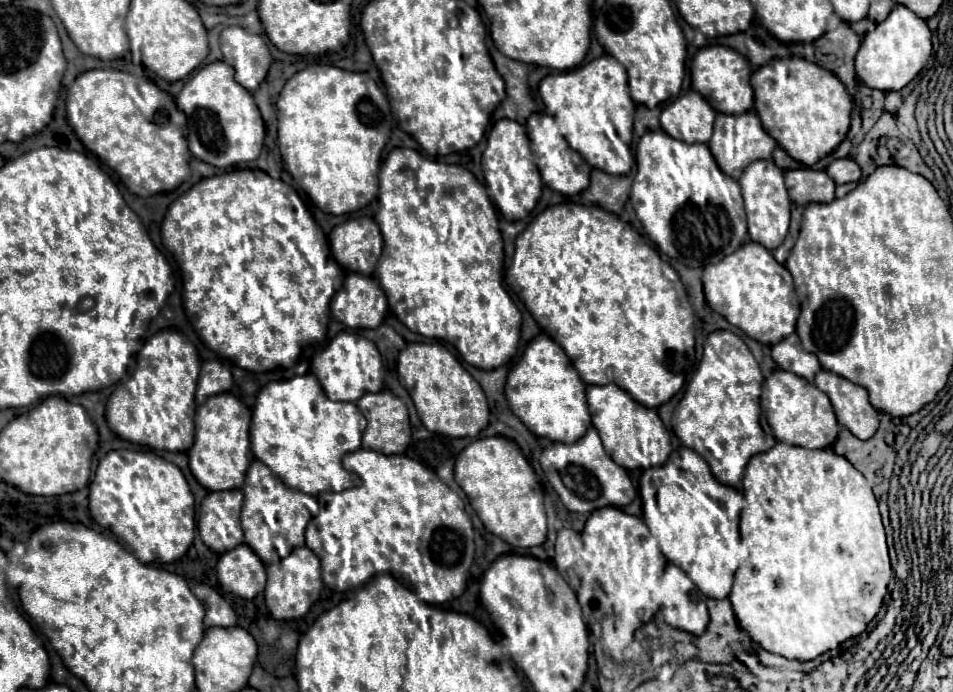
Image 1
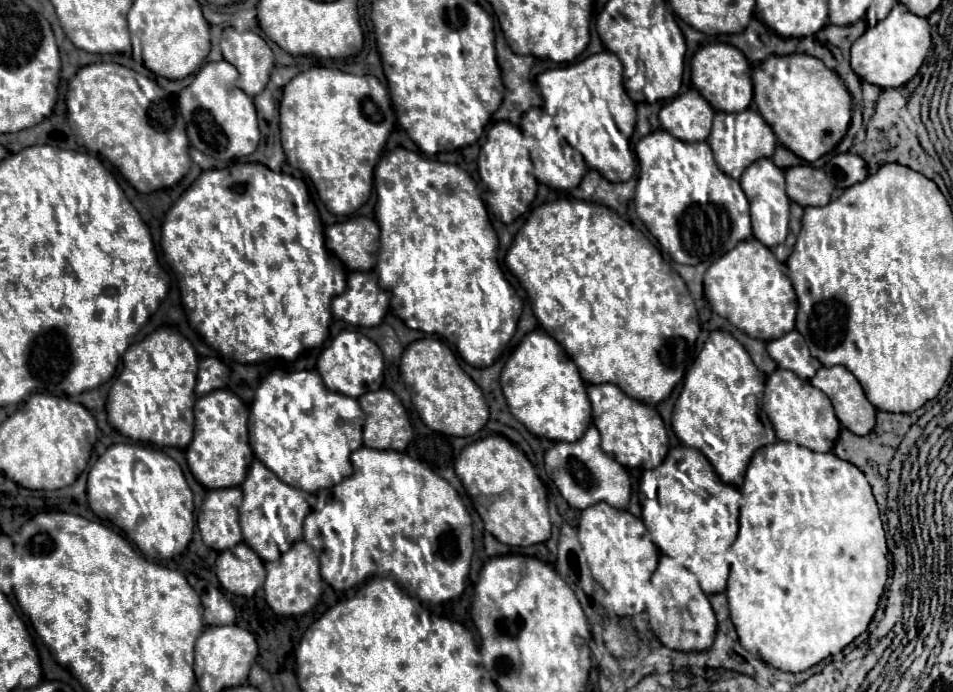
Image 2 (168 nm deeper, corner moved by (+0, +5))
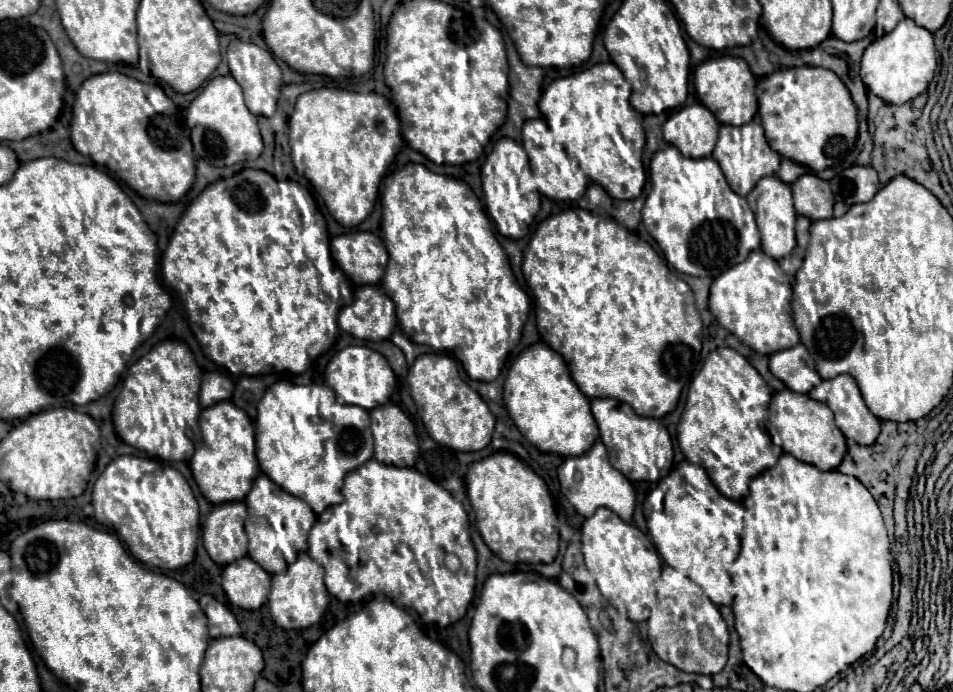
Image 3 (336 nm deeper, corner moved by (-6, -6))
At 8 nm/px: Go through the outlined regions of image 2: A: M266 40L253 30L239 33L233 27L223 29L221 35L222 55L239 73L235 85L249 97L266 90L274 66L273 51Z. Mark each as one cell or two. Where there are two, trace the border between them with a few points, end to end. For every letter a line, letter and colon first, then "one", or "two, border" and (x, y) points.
A: one

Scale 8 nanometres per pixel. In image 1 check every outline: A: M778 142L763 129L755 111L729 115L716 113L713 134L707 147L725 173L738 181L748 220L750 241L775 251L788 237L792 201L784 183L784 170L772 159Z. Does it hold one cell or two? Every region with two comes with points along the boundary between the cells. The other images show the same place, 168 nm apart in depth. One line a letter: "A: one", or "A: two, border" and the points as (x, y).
A: two, border (771, 159), (755, 159), (742, 170), (738, 180)

